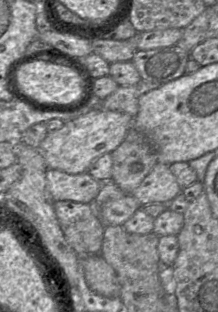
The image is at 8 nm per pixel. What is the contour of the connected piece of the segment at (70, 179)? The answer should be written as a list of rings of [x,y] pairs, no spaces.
[[[48,168],[46,178],[48,191],[54,201],[67,200],[91,204],[102,187],[102,182],[88,172],[69,174]]]

